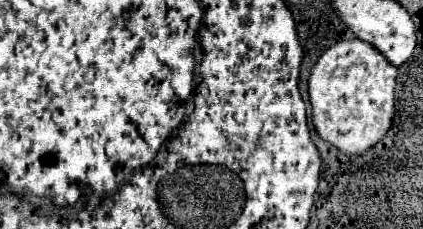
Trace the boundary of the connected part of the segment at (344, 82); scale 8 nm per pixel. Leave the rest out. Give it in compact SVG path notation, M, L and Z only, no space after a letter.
M360 39L340 41L324 51L310 75L312 125L316 133L346 155L362 155L392 127L396 67Z

